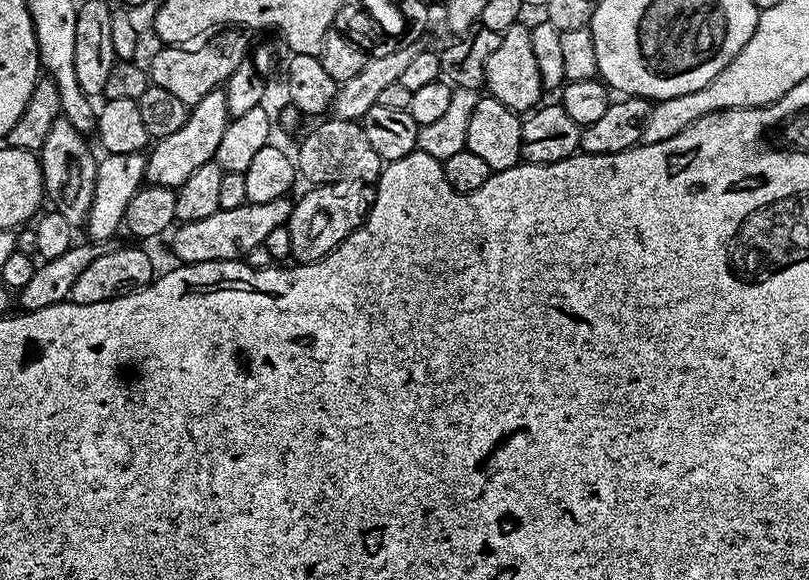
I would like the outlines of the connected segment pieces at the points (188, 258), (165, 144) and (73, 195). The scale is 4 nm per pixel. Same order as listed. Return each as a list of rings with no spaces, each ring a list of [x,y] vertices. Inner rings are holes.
[[[288,196],[274,202],[246,203],[234,206],[234,210],[220,210],[210,218],[198,218],[198,222],[177,223],[172,236],[172,252],[180,264],[218,262],[219,260],[243,261],[254,246],[264,244],[273,230],[285,227],[292,213],[293,201]]]
[[[217,90],[206,94],[202,102],[191,105],[182,130],[169,134],[167,138],[155,141],[146,156],[144,179],[147,183],[178,189],[198,166],[216,159],[218,142],[222,142],[222,134],[226,130],[230,117],[227,112],[226,94]]]
[[[62,114],[56,119],[54,126],[50,126],[50,132],[46,134],[46,140],[42,142],[38,153],[47,203],[52,203],[49,205],[54,211],[62,214],[62,218],[66,218],[66,222],[73,226],[83,225],[87,221],[90,206],[94,202],[98,156],[92,153],[88,139],[85,133],[70,126],[70,122]]]

